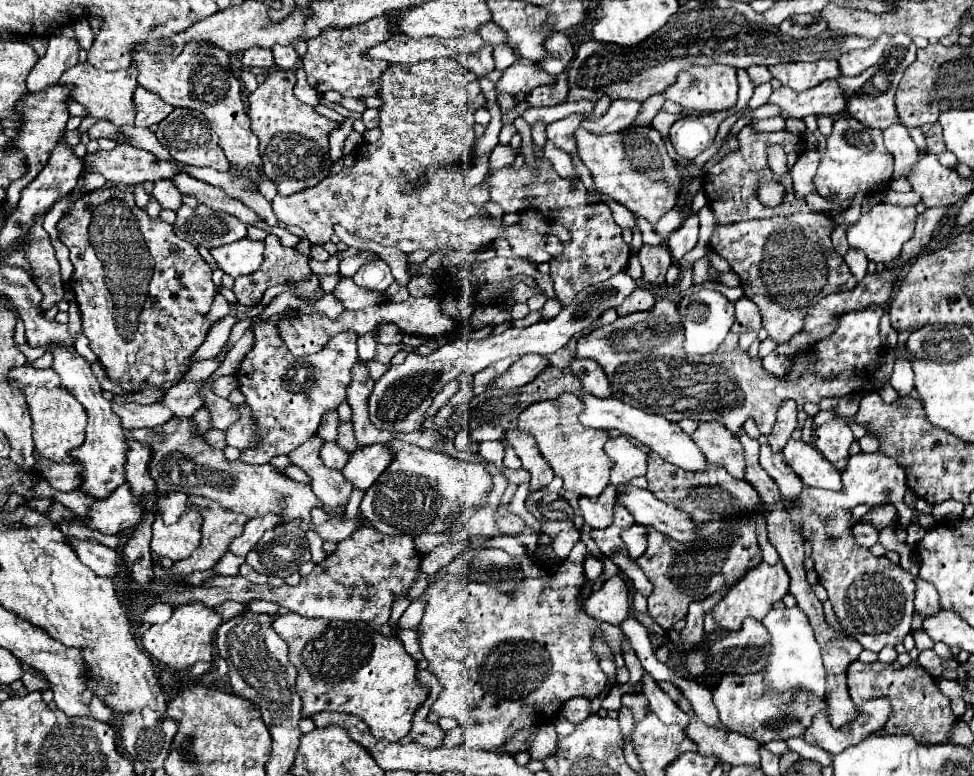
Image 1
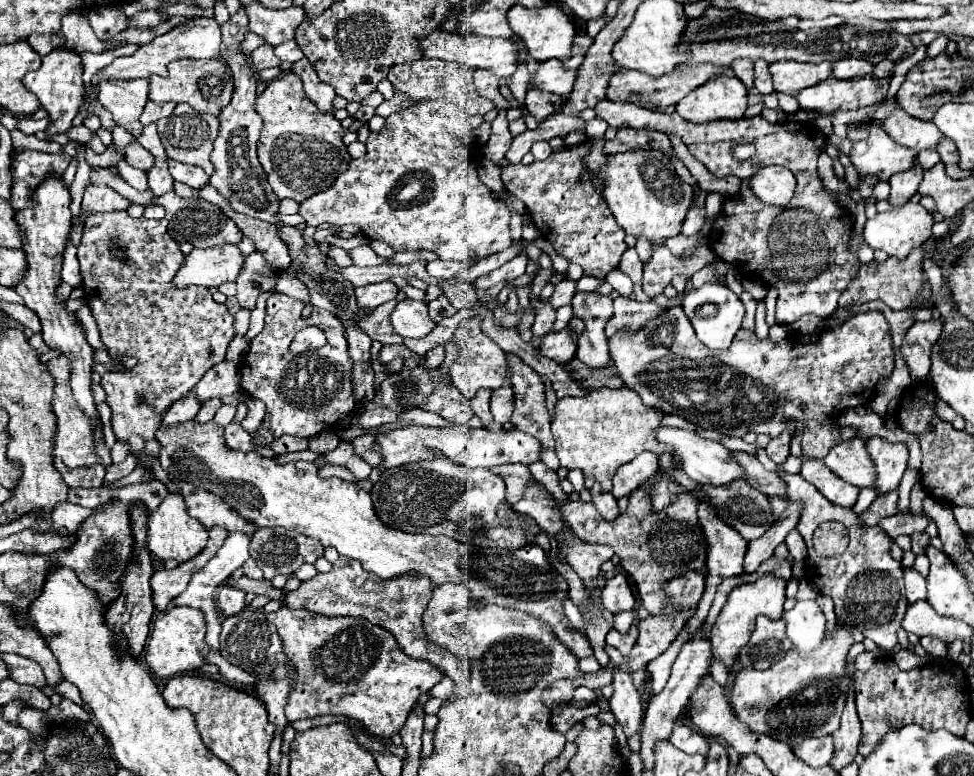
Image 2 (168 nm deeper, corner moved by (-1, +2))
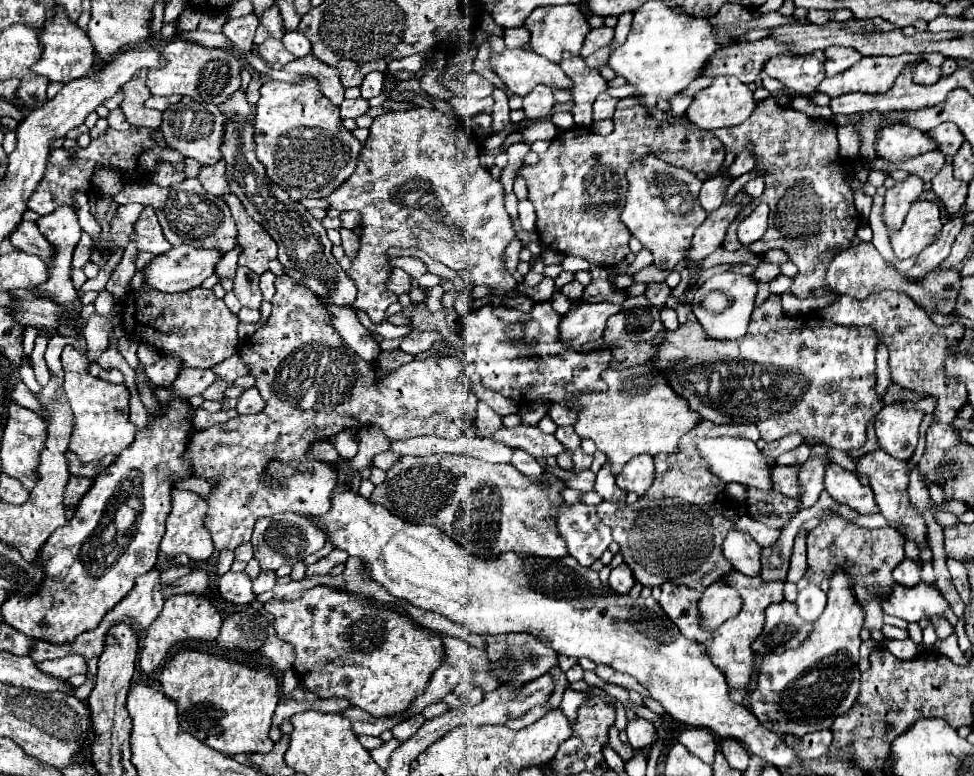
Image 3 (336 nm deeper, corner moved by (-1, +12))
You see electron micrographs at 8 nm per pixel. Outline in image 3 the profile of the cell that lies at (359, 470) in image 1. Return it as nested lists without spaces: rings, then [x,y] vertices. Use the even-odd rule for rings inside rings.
[[[517,425],[511,429],[501,427],[491,435],[491,439],[505,443],[507,447],[513,447],[513,449],[523,449],[535,459],[549,457],[549,455],[557,457],[559,453],[565,451],[555,435],[547,435],[539,427],[531,427],[531,425]]]

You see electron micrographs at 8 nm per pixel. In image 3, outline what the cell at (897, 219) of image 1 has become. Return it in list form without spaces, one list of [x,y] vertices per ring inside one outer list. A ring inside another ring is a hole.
[[[935,201],[913,203],[901,229],[889,229],[889,239],[895,257],[909,259],[913,255],[919,255],[923,247],[933,243],[941,227],[943,223],[939,219],[939,207]]]

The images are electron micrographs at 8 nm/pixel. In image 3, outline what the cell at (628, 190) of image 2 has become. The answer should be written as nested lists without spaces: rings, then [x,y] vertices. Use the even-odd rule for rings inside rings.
[[[645,155],[641,161],[633,161],[627,169],[627,199],[621,221],[643,247],[651,249],[659,269],[671,269],[685,259],[685,249],[691,245],[695,229],[705,221],[707,213],[697,201],[699,189],[701,181],[695,173],[673,167],[659,157]]]

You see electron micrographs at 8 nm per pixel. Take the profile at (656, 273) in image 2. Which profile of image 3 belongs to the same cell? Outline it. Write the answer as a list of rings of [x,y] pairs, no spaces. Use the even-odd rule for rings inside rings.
[[[649,283],[645,295],[651,301],[651,305],[661,309],[665,305],[665,299],[669,297],[669,287],[665,283]]]

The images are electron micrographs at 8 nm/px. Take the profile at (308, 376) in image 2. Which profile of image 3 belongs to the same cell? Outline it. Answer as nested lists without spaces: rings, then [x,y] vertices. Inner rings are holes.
[[[281,275],[275,279],[275,289],[277,291],[271,299],[271,317],[239,349],[241,359],[249,365],[249,375],[255,377],[255,387],[265,401],[263,411],[253,417],[233,417],[227,423],[213,425],[209,431],[197,433],[183,455],[191,463],[191,475],[213,483],[211,493],[205,497],[209,509],[205,513],[203,525],[205,529],[209,529],[217,551],[237,549],[237,545],[251,541],[253,527],[259,517],[269,517],[285,511],[323,515],[331,509],[329,499],[337,483],[337,471],[329,463],[305,459],[305,451],[311,443],[319,439],[329,439],[345,427],[351,427],[351,431],[357,433],[367,425],[381,427],[385,437],[393,441],[411,439],[417,435],[457,439],[465,431],[467,419],[475,417],[475,409],[479,403],[475,393],[469,391],[459,379],[463,371],[463,361],[459,357],[415,359],[377,381],[375,363],[363,361],[357,353],[345,347],[337,329],[329,323],[329,311],[309,287],[297,285],[295,281],[289,281],[289,277]],[[269,459],[279,459],[293,467],[303,463],[305,467],[309,467],[309,473],[289,477],[287,487],[267,487],[263,485],[261,477]]]

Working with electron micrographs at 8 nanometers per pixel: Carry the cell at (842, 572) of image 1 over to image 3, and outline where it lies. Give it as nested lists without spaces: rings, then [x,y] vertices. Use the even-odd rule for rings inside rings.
[[[829,515],[829,517],[819,517],[819,525],[807,535],[807,573],[805,577],[815,583],[821,585],[821,581],[829,581],[833,571],[843,569],[845,573],[849,573],[851,581],[853,581],[853,595],[857,597],[859,605],[865,609],[865,629],[883,629],[883,609],[881,609],[881,597],[889,597],[891,589],[893,589],[893,569],[897,563],[901,563],[903,555],[903,535],[893,529],[893,527],[883,527],[883,529],[857,529],[851,521],[843,519],[841,515]]]

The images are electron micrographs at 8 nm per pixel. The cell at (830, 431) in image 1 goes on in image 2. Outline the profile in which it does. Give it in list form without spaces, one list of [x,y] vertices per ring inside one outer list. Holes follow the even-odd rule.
[[[851,439],[837,443],[823,459],[825,465],[843,481],[857,485],[859,489],[873,489],[877,471],[865,449],[865,439]]]

